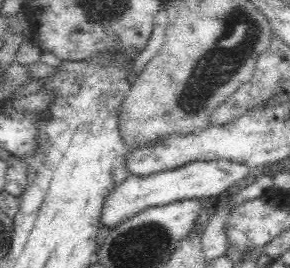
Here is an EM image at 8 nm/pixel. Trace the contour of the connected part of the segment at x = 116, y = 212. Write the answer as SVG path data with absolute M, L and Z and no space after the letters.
M197 160L170 170L154 172L148 176L130 175L119 184L103 202L101 210L101 226L111 230L127 222L142 210L153 206L164 206L172 202L186 199L211 199L233 190L236 184L250 174L251 167L234 163L230 160L205 161Z

